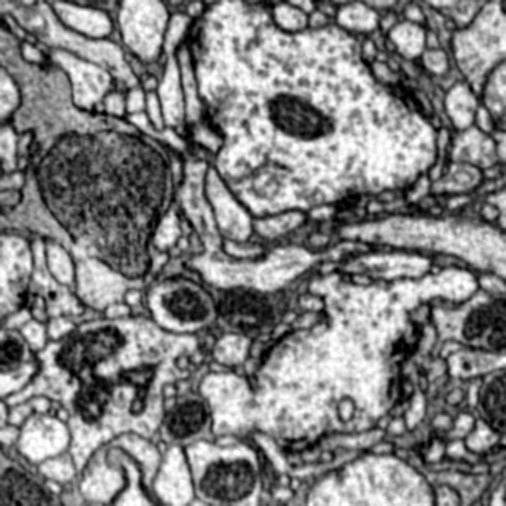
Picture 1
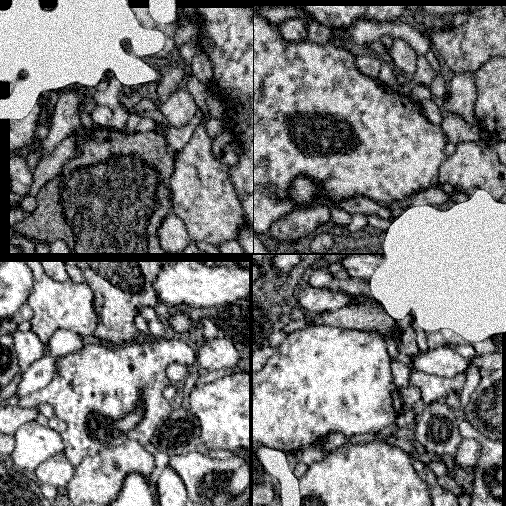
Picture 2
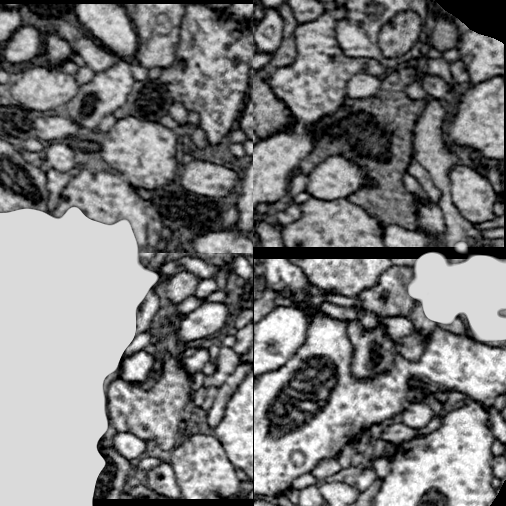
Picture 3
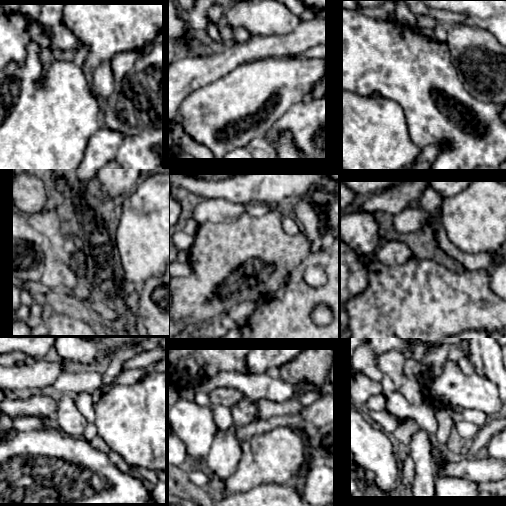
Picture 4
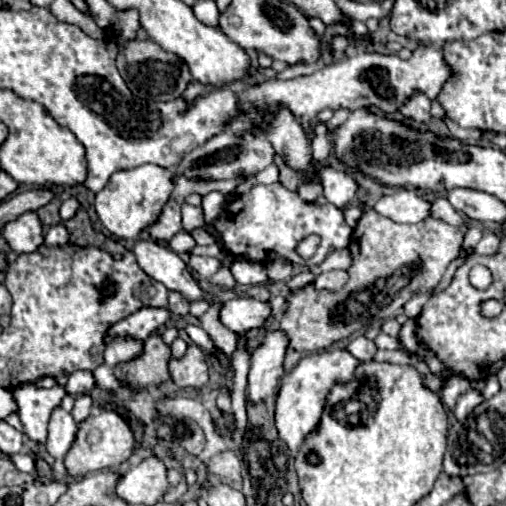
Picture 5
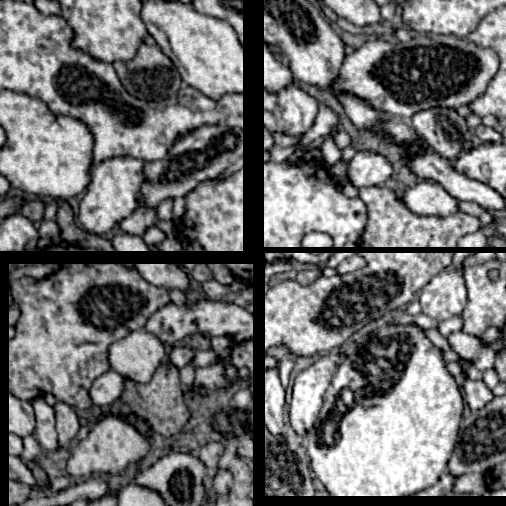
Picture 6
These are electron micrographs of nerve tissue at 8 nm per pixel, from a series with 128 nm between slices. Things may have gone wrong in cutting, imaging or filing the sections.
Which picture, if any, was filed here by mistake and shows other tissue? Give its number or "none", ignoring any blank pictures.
none

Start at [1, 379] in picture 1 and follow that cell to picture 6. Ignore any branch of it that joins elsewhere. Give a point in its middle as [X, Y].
[172, 323]

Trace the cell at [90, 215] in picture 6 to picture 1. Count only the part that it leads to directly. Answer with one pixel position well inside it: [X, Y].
[168, 234]

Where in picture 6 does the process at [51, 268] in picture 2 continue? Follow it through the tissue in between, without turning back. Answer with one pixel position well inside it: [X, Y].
[49, 230]

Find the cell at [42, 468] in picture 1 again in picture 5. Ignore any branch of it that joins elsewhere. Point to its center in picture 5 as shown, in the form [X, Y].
[63, 431]

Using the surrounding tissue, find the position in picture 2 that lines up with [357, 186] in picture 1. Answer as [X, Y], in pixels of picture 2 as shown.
[358, 192]

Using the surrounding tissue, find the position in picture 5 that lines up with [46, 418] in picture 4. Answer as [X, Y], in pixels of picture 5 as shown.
[387, 84]

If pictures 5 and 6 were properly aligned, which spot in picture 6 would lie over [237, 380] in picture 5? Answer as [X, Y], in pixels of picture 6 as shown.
[245, 390]

